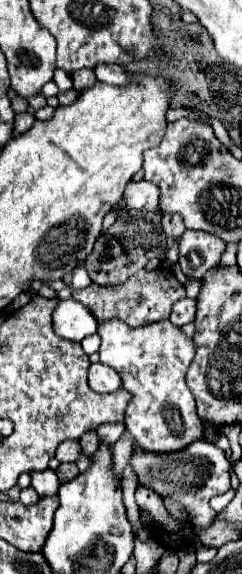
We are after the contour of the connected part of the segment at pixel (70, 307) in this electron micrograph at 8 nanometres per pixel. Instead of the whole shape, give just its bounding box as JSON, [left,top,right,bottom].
[52,300,98,342]

